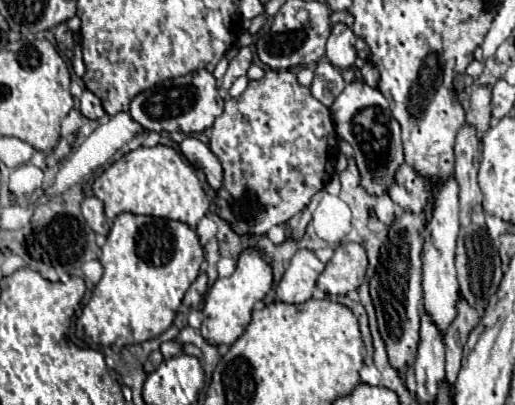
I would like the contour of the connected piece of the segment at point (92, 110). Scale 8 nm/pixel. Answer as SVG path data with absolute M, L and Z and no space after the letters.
M85 88L79 100L81 100L81 114L83 114L85 118L99 120L99 118L105 116L105 110L103 110L103 106L101 106L101 100L99 100L91 90Z

